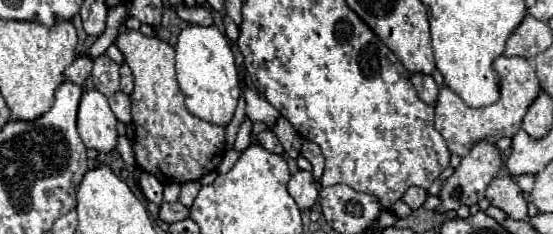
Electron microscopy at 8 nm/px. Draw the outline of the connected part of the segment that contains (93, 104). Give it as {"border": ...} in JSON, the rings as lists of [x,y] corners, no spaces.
{"border":[[[86,88],[78,108],[78,132],[82,142],[98,152],[110,152],[118,140],[116,122],[108,98],[96,88]]]}

